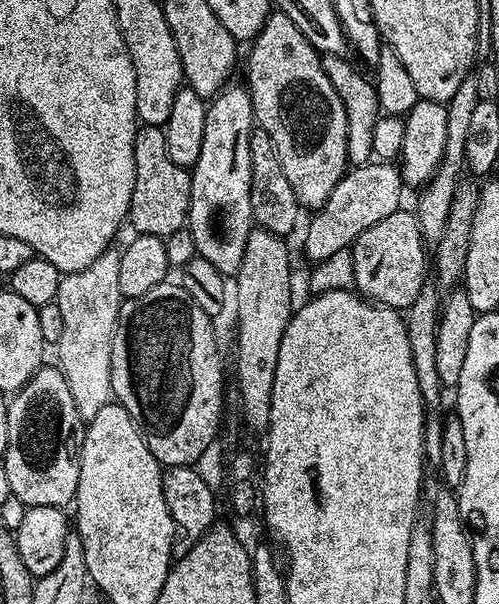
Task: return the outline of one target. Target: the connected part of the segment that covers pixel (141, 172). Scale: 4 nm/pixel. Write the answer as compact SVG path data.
M141 124L136 130L134 139L134 195L132 206L128 208L127 220L132 221L137 234L145 233L155 237L167 238L172 232L185 228L188 220L188 208L190 207L190 191L192 190L192 175L185 166L174 163L170 159L170 151L166 147L166 135L159 125Z

